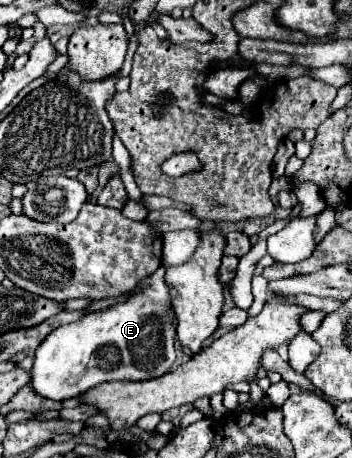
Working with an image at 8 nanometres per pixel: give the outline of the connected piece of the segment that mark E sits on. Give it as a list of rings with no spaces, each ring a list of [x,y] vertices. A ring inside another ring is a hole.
[[[158,268],[152,276],[146,276],[140,282],[136,292],[124,304],[116,304],[102,312],[92,312],[72,324],[56,328],[50,336],[46,336],[46,340],[42,340],[34,352],[34,366],[30,370],[30,384],[34,392],[48,400],[68,400],[84,394],[86,390],[102,382],[110,382],[110,380],[136,382],[136,380],[148,380],[166,374],[172,362],[176,360],[176,348],[174,348],[176,328],[168,320],[168,310],[172,310],[170,292],[164,282],[164,268]],[[146,290],[150,290],[148,296],[144,294]]]

